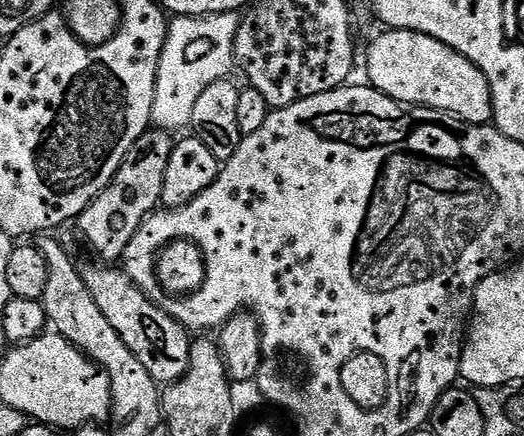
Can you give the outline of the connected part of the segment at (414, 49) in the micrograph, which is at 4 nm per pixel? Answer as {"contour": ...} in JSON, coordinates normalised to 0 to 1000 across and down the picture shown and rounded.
{"contour":[[[763,69],[729,71],[729,83],[704,110],[704,131],[697,138],[697,156],[704,163],[702,190],[721,211],[739,216],[763,239],[784,239],[800,248],[828,248],[840,257],[855,257],[874,266],[893,284],[933,284],[941,273],[941,218],[933,204],[929,179],[884,124],[861,115],[861,106],[845,106],[830,87],[798,73]]]}

